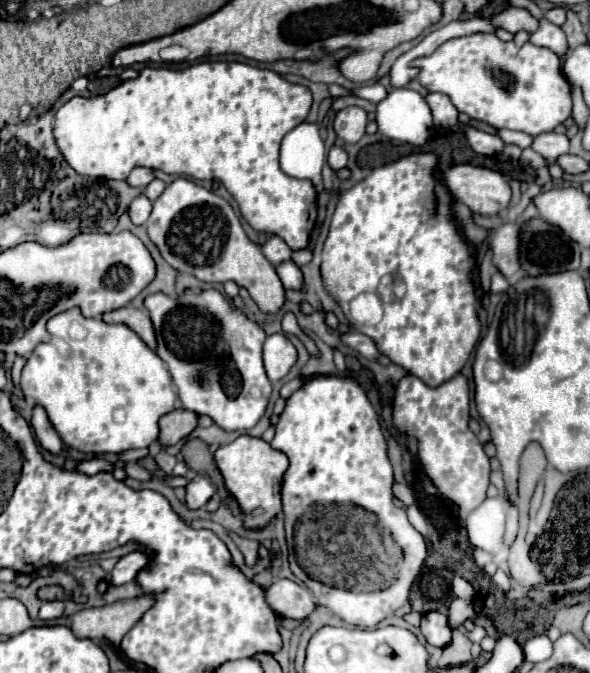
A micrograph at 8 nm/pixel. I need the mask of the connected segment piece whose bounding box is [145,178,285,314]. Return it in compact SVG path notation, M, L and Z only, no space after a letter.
M177 178L153 202L153 212L145 222L145 228L161 256L177 272L191 274L209 284L233 280L237 286L249 290L251 298L263 312L273 314L281 308L285 290L275 274L275 266L263 256L259 246L247 238L237 214L225 198L191 180Z

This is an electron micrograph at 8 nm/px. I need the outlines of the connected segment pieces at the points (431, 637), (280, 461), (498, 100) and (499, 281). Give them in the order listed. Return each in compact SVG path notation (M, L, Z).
M429 612L421 618L421 634L433 646L447 646L451 640L451 628L447 626L447 618L441 612Z
M247 434L235 438L225 446L219 446L213 456L215 456L217 468L223 474L225 486L229 488L229 492L235 496L235 500L243 510L245 526L261 528L269 520L273 520L275 514L281 510L281 480L289 464L287 456L271 448L265 440L253 438Z
M479 32L479 34L447 40L431 56L415 60L415 66L421 68L417 80L429 92L447 94L459 112L465 112L473 120L485 122L497 130L509 128L509 130L521 130L531 136L537 136L555 130L571 116L571 84L561 72L559 56L549 48L533 46L531 42L519 48L515 42L503 42L495 34Z
M495 272L491 276L491 294L501 294L509 288L509 282L505 280L505 276L501 276L501 272Z

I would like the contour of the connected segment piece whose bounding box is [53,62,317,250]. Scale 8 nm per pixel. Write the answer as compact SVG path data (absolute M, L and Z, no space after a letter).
M199 62L199 64L191 64L187 68L181 70L169 70L169 68L143 68L139 72L137 78L121 82L117 88L109 90L103 96L95 96L95 98L71 98L69 102L65 102L57 114L55 114L55 128L53 128L53 136L57 142L57 148L61 152L61 156L65 158L65 162L83 176L95 176L95 178L113 178L113 180L125 180L133 168L137 166L145 166L145 168L153 168L153 170L163 170L167 174L187 174L191 178L197 180L209 180L209 178L217 178L223 182L223 186L229 190L229 194L235 198L235 202L239 204L241 216L257 230L257 232L273 232L273 236L281 236L285 240L285 244L291 250L301 250L307 246L310 240L311 230L315 226L315 218L317 218L317 192L313 188L313 184L309 180L299 180L299 178L291 178L287 176L281 168L279 168L279 144L281 138L293 130L297 124L301 124L311 108L311 92L305 86L299 84L291 84L287 82L283 76L279 76L277 72L271 70L263 70L263 68L255 68L249 64L239 64L239 62Z

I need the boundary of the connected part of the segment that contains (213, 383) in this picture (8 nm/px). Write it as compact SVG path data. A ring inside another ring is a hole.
M185 288L177 298L157 292L147 296L143 306L153 322L157 338L155 352L173 376L181 406L211 416L215 424L225 430L253 428L263 416L271 396L271 382L261 360L265 330L215 288Z

